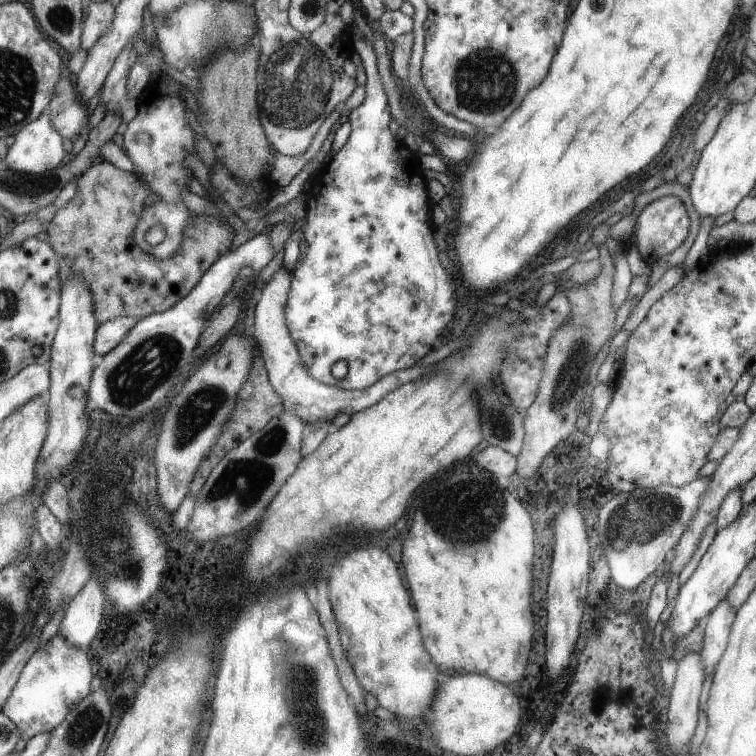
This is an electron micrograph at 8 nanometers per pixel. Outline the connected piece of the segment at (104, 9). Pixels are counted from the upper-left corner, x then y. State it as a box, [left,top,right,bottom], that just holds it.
[81,1,115,52]

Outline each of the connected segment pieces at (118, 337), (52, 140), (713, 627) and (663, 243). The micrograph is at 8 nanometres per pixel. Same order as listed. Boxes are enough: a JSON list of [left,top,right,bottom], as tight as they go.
[[94,317,140,358],[4,110,69,174],[700,596,738,677],[633,195,690,265]]

